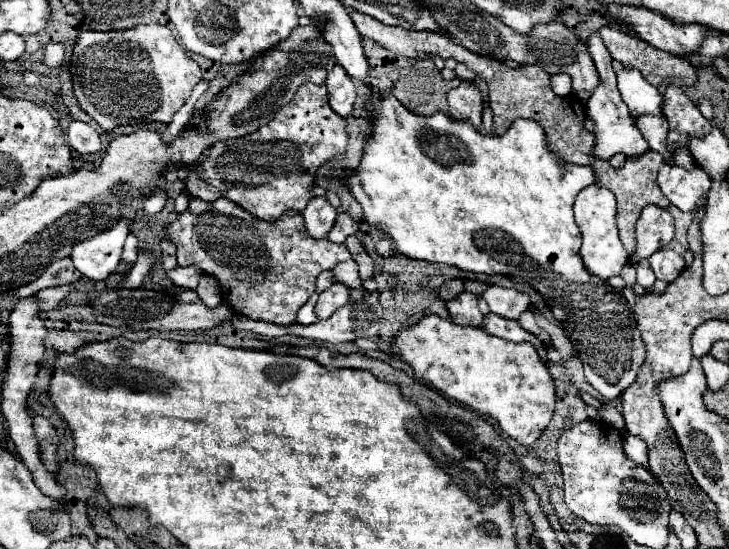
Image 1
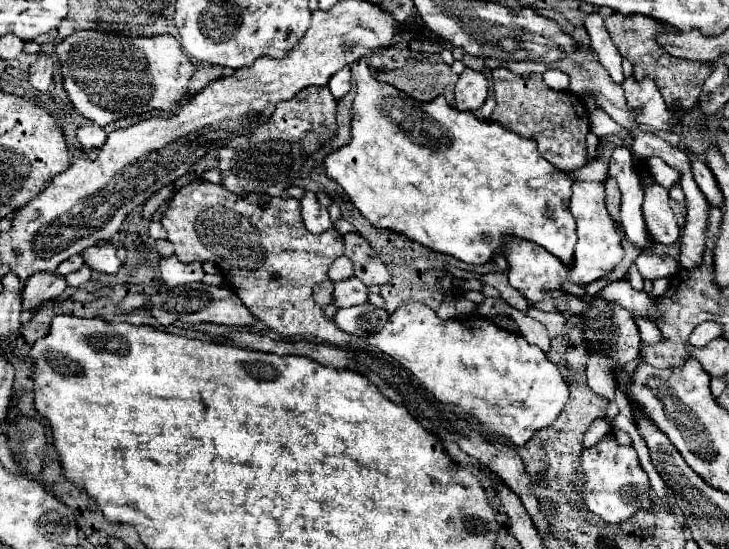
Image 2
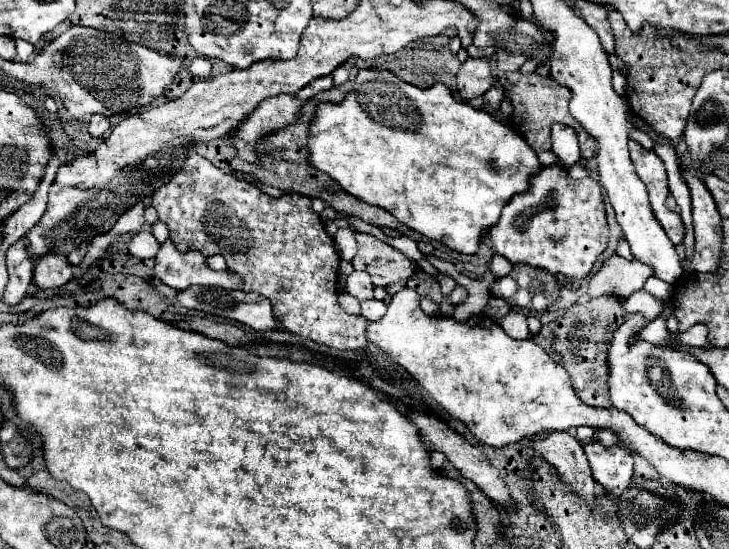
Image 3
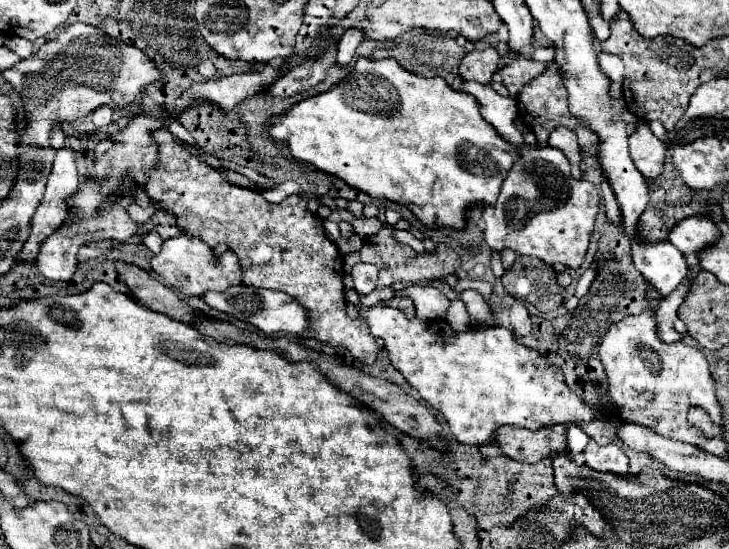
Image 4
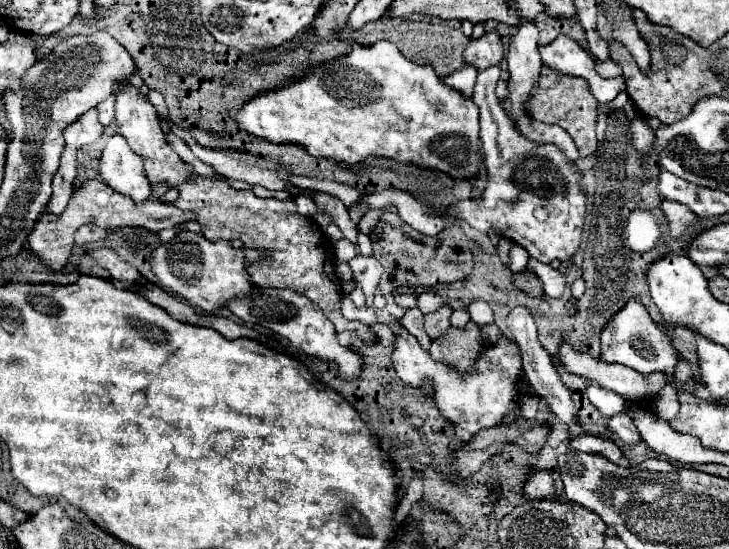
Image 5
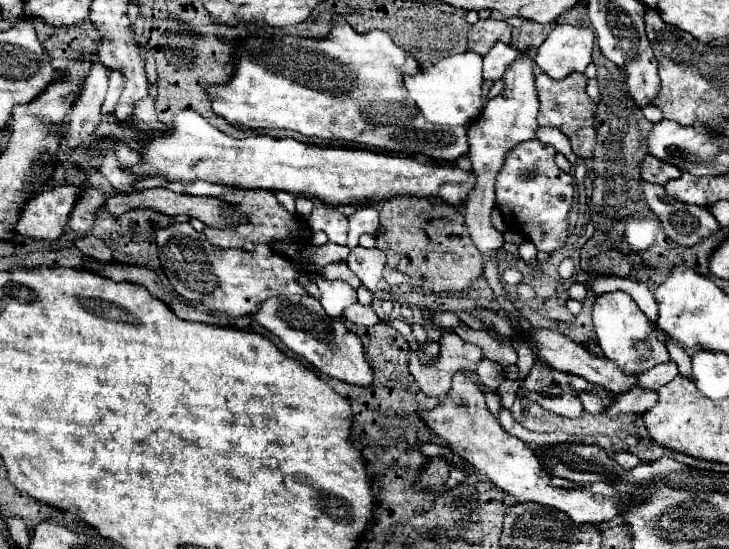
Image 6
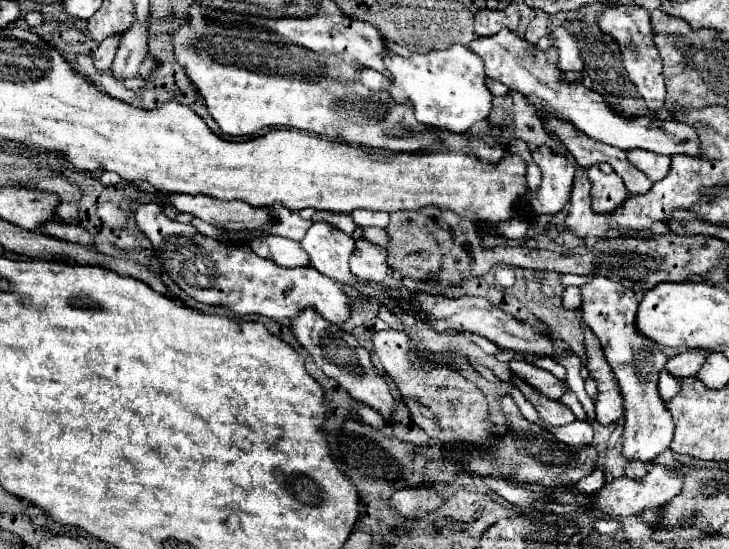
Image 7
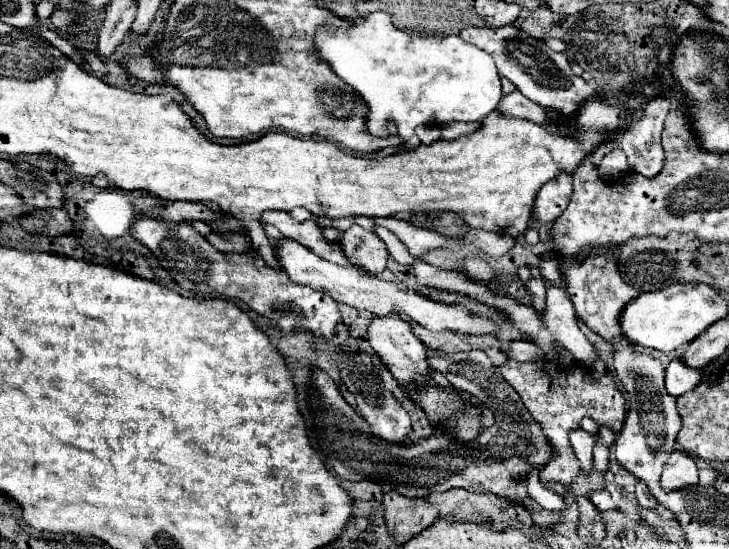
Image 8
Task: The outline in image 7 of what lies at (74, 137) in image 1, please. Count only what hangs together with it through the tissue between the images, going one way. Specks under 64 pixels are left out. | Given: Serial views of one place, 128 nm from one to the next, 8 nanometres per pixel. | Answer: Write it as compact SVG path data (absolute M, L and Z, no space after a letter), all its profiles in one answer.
M146 18L144 22L134 20L134 24L126 30L112 64L114 78L120 80L120 78L138 76L140 64L148 54L148 28L150 28L150 18Z

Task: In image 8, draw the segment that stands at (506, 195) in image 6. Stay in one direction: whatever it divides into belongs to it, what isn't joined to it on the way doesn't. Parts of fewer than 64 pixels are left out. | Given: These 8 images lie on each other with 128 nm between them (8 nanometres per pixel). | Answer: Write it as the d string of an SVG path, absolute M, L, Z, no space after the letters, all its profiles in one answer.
M560 174L554 182L546 182L536 196L532 222L546 224L556 220L568 206L572 194L572 176Z

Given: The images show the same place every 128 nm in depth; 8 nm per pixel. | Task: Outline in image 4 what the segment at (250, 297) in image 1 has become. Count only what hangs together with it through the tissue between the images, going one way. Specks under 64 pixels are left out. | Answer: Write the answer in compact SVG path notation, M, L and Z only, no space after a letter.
M158 128L150 132L150 136L158 144L158 156L156 166L150 172L150 178L144 186L146 194L160 204L160 208L166 208L178 216L178 226L192 236L202 238L208 246L218 246L222 242L228 244L228 248L240 258L242 264L242 280L246 286L258 286L258 288L270 288L270 290L282 290L286 294L292 294L298 304L306 306L310 310L310 330L316 332L316 338L320 342L326 342L330 346L342 346L348 348L356 360L364 364L374 364L378 354L376 338L370 334L370 328L362 320L352 320L346 314L346 294L342 284L342 256L336 248L336 244L324 234L322 220L308 212L306 200L292 194L280 204L270 204L264 200L264 196L242 188L228 184L214 168L210 168L206 162L198 160L196 156L188 154L174 134L170 134L168 128Z

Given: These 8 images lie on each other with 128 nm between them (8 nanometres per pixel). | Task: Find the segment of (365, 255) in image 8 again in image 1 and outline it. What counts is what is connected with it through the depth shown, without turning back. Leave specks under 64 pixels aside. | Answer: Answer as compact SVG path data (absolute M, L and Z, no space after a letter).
M334 282L330 288L326 288L324 292L320 292L318 302L316 302L316 314L320 320L330 318L334 314L336 308L344 306L346 302L350 302L350 286Z

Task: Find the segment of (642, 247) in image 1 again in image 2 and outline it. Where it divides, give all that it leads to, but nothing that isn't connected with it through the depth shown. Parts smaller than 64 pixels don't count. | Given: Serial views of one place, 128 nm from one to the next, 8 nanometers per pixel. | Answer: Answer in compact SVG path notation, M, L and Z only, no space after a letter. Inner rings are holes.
M650 172L644 178L644 182L646 182L646 190L644 190L646 198L644 198L642 210L644 210L650 236L658 244L674 244L680 238L680 228L678 228L674 212L668 206L670 202L668 190L660 186ZM634 314L634 320L636 320L636 324L638 324L638 330L640 330L640 336L642 336L644 342L648 342L648 344L664 342L664 336L662 336L662 332L658 330L658 326L654 326L652 322L648 322L646 318L642 318L642 316L638 316L638 314Z

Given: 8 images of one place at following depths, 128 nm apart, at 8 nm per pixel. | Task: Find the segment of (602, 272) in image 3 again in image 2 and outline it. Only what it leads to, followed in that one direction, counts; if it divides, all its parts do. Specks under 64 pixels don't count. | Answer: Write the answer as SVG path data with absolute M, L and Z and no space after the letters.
M640 254L636 258L636 266L644 280L668 278L678 270L678 264L672 258L662 258L662 256L652 256L652 254Z

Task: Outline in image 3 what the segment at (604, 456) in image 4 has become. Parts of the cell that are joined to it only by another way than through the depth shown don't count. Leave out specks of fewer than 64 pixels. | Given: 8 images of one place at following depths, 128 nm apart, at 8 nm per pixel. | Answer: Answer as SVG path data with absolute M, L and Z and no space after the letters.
M590 442L584 446L588 456L592 476L600 482L608 492L610 490L626 490L632 484L632 452L622 446L602 446L600 442Z

